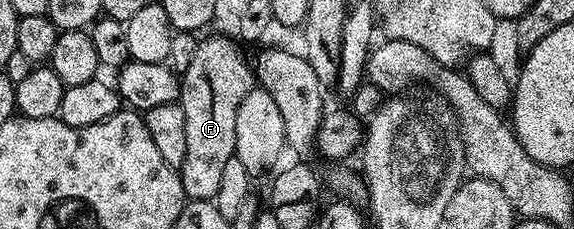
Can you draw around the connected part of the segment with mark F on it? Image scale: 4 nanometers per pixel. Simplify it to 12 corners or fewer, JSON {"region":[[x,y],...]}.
{"region":[[202,38],[180,76],[186,200],[216,200],[255,71]]}

